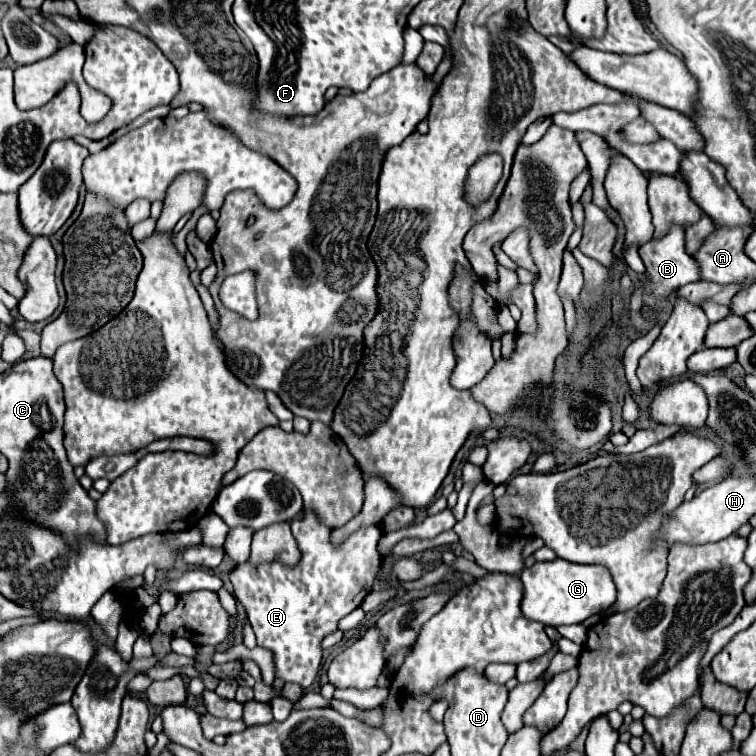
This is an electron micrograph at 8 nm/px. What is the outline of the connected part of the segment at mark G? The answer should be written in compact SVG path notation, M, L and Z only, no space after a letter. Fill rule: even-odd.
M561 558L551 562L535 562L531 568L523 570L521 582L525 596L521 610L529 620L539 620L545 626L561 624L581 624L589 616L603 614L617 598L615 582L611 582L611 572L597 564L573 564Z

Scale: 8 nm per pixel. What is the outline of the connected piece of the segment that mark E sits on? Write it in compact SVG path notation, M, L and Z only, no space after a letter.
M305 508L303 516L291 522L291 530L293 530L293 536L301 550L301 562L295 568L287 568L277 562L265 564L265 566L261 564L257 568L253 568L249 562L245 562L229 572L229 580L233 584L235 598L247 610L249 622L257 636L257 644L273 654L275 676L281 678L283 682L295 682L305 690L311 686L311 682L315 680L315 676L319 672L321 642L323 642L325 634L335 632L339 620L343 616L351 614L355 608L359 608L363 598L373 592L375 572L381 564L381 556L377 554L377 544L379 544L379 538L383 536L383 528L381 528L381 524L363 526L363 528L355 530L347 540L343 540L341 544L335 546L331 542L333 530L329 526L325 526L313 510Z

